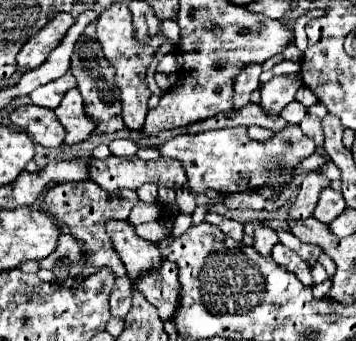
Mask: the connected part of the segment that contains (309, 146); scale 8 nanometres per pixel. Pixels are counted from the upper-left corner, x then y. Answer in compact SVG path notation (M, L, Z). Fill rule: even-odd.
M299 125L287 127L285 131L277 131L269 141L259 143L253 141L247 135L245 127L233 127L233 129L215 129L205 131L197 135L183 133L165 145L159 147L163 157L173 157L181 161L187 173L187 183L193 193L205 193L207 189L215 189L223 195L231 193L243 193L243 191L257 191L261 187L273 187L275 195L271 201L275 201L283 187L289 185L293 179L279 179L279 177L291 177L293 169L313 155L317 145L313 139L309 139Z

